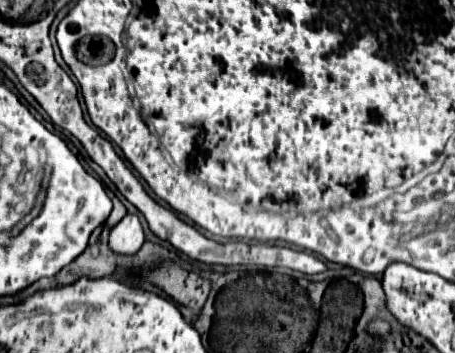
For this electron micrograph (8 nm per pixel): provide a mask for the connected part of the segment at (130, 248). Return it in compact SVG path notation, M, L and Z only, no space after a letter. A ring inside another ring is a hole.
M125 215L113 229L111 229L111 237L109 237L109 247L115 253L123 253L123 255L133 255L141 249L145 237L143 237L143 229L139 223L137 215Z

